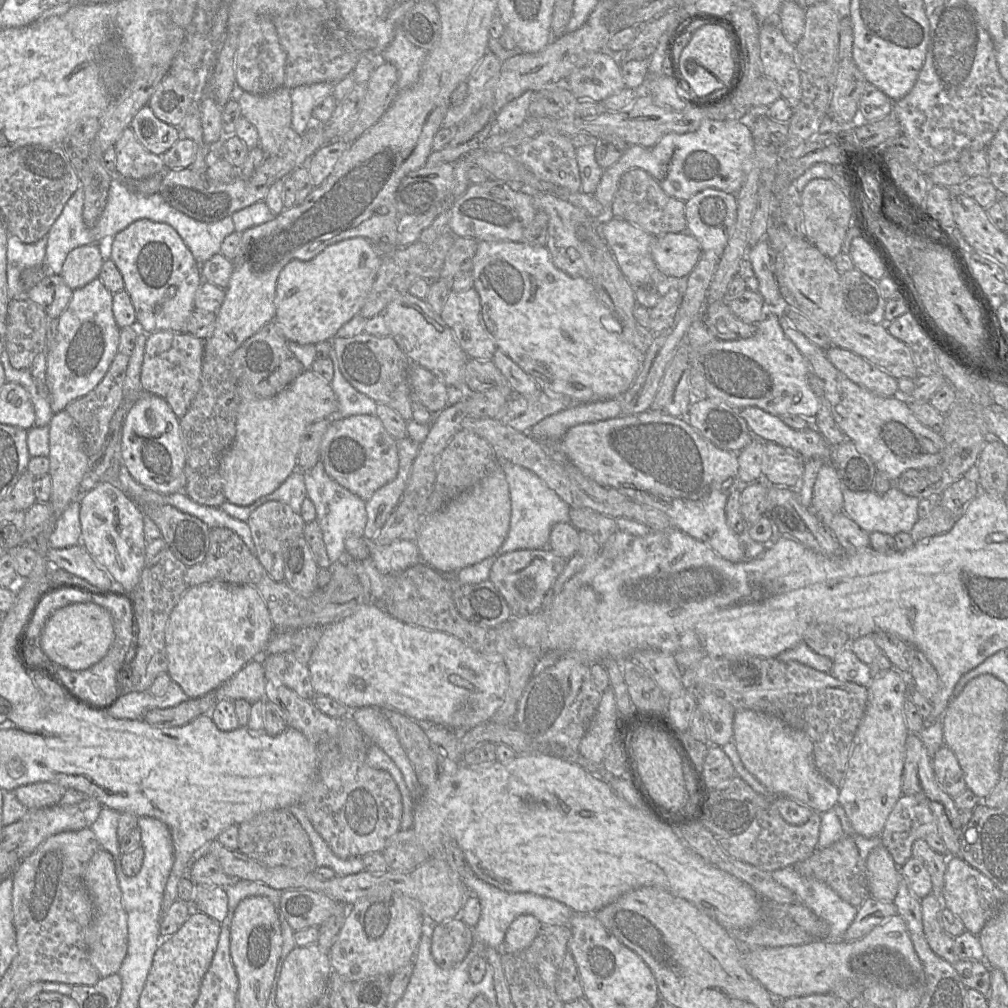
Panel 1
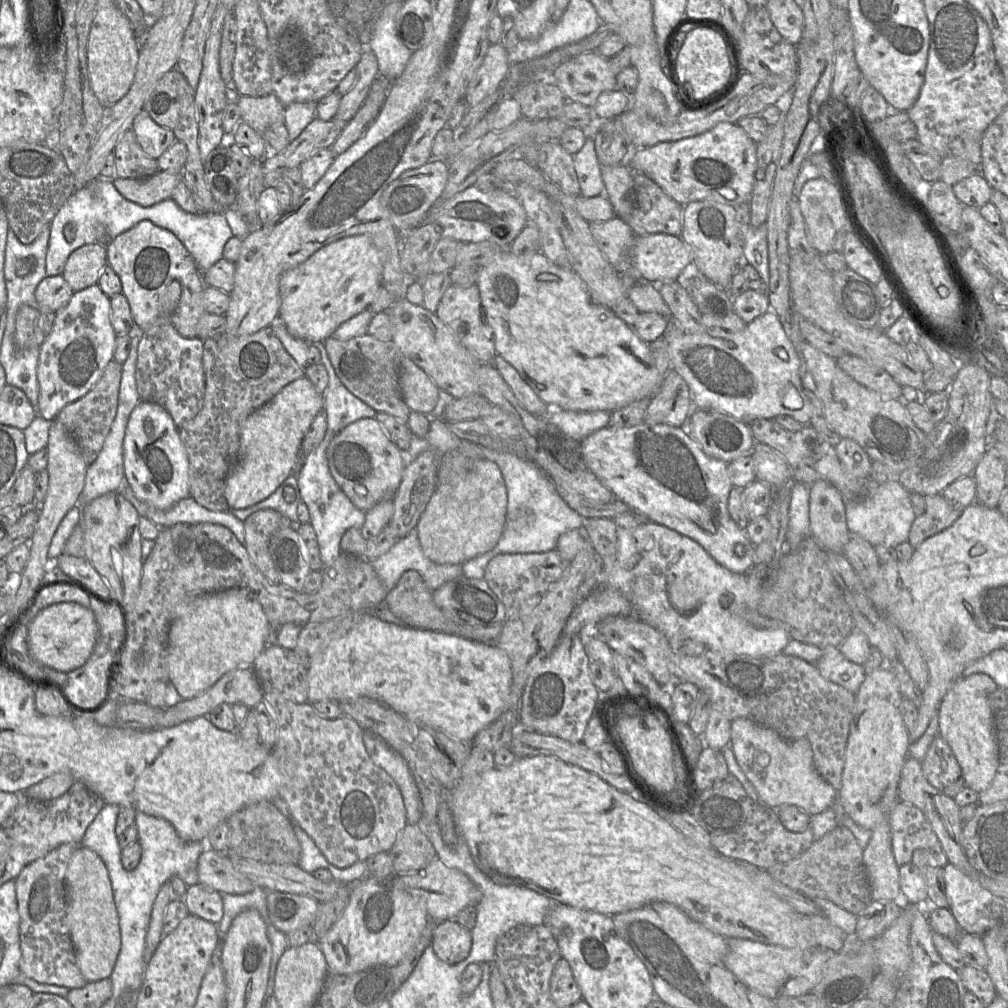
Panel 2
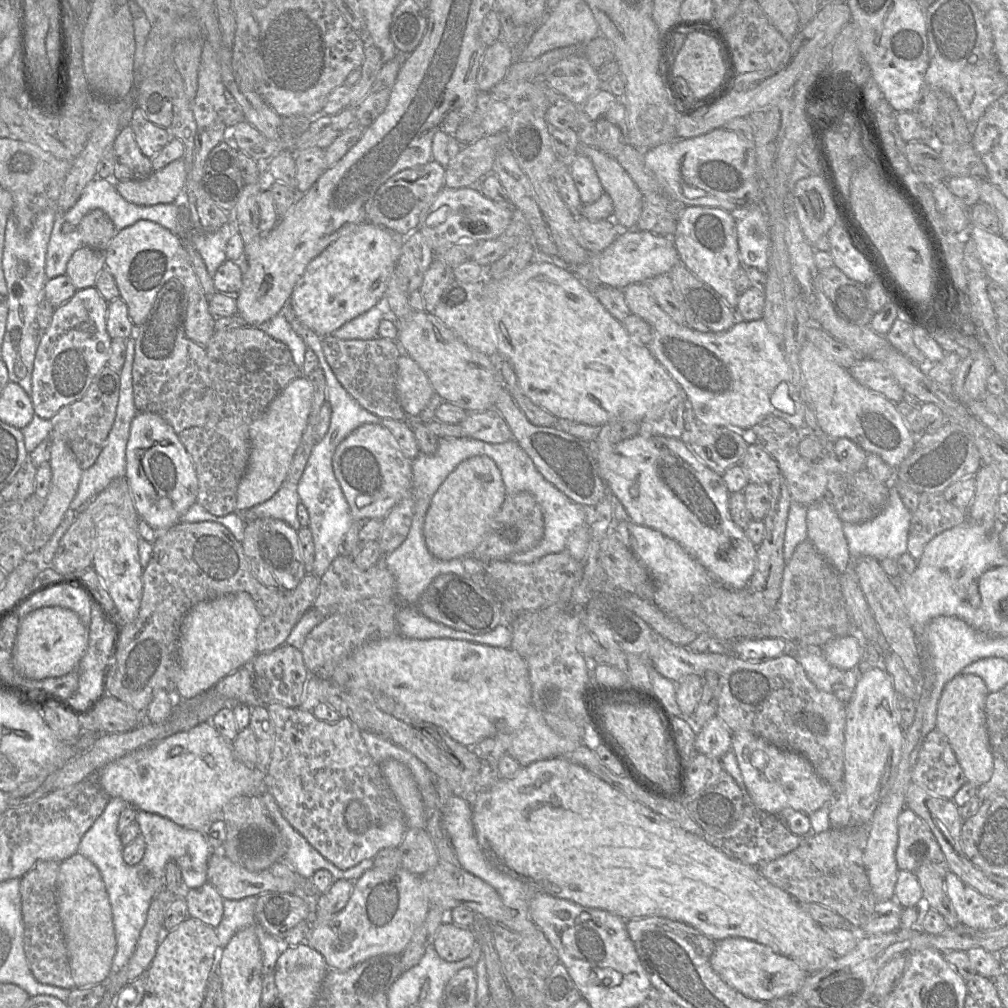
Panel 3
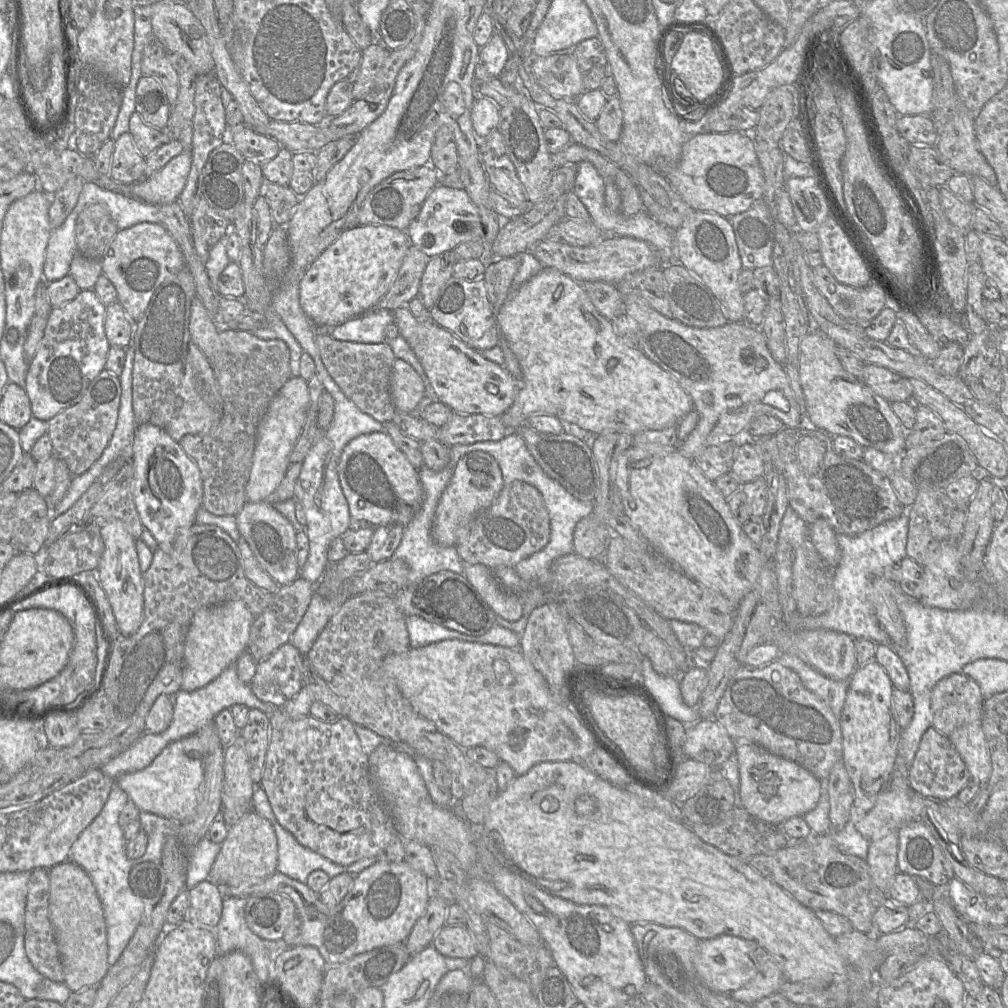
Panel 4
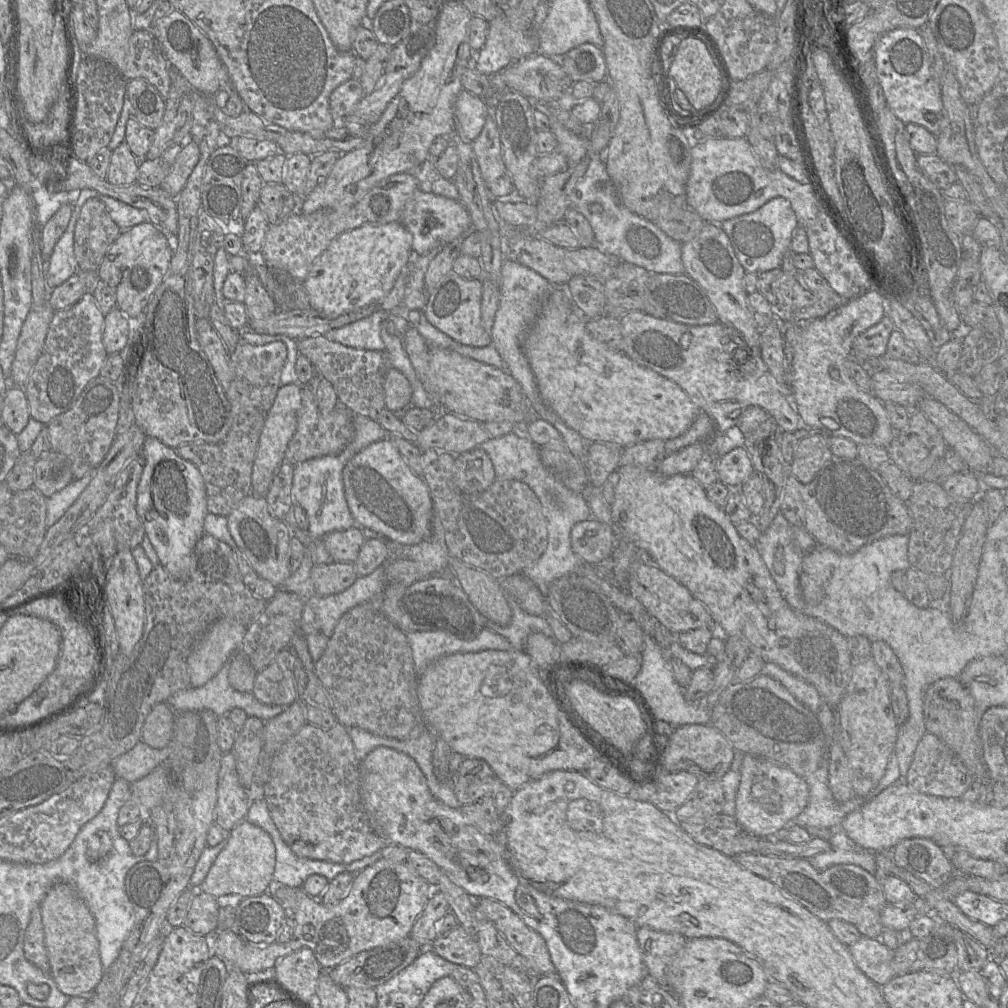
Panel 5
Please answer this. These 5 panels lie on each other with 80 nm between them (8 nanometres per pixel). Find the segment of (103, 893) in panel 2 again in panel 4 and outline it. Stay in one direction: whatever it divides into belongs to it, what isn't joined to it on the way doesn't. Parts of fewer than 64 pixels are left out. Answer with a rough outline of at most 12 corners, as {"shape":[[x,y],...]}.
{"shape":[[49,869],[49,919],[71,992],[108,969],[104,911],[89,875]]}

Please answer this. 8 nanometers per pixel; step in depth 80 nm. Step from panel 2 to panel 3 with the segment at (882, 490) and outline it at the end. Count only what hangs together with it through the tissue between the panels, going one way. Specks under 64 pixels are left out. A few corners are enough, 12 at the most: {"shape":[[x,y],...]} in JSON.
{"shape":[[890,483],[877,516],[844,522],[854,561],[878,561],[907,552],[911,514]]}

